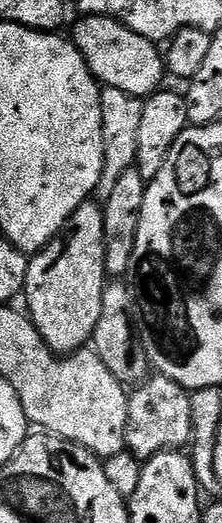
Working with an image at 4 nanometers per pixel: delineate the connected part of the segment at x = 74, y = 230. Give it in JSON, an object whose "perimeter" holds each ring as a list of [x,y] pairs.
{"perimeter":[[[89,198],[82,206],[78,206],[78,210],[74,210],[74,214],[70,214],[70,218],[66,222],[66,226],[62,226],[62,230],[41,252],[35,253],[28,261],[28,269],[26,270],[26,278],[24,279],[24,290],[22,300],[28,303],[26,307],[29,319],[39,332],[39,336],[46,342],[47,346],[55,355],[71,355],[83,349],[92,338],[94,330],[97,328],[98,320],[102,314],[102,294],[106,287],[106,273],[104,271],[104,263],[106,262],[106,246],[104,245],[104,209],[95,199]]]}

